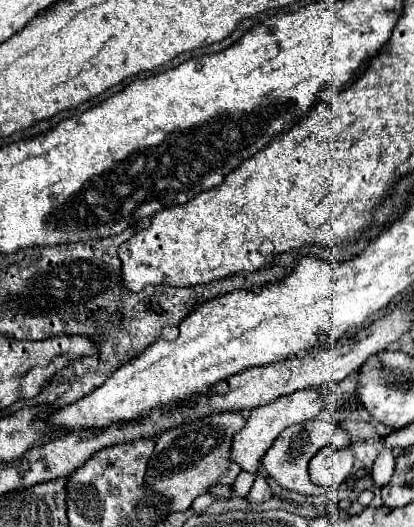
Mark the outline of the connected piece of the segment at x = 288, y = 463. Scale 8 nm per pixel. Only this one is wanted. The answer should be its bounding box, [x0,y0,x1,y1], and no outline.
[262,419,334,495]

